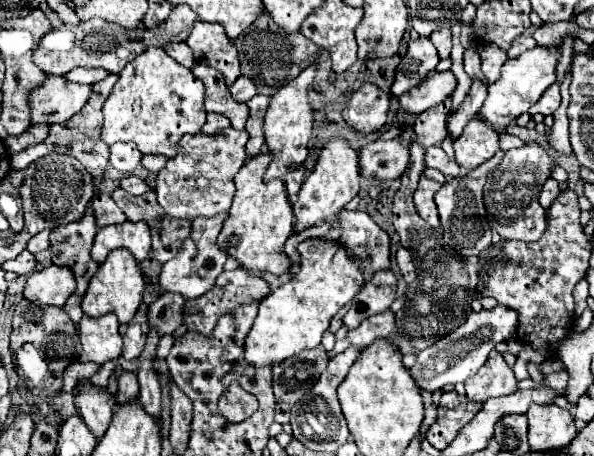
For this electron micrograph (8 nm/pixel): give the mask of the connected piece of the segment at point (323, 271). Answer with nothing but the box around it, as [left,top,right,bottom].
[244,240,362,368]

